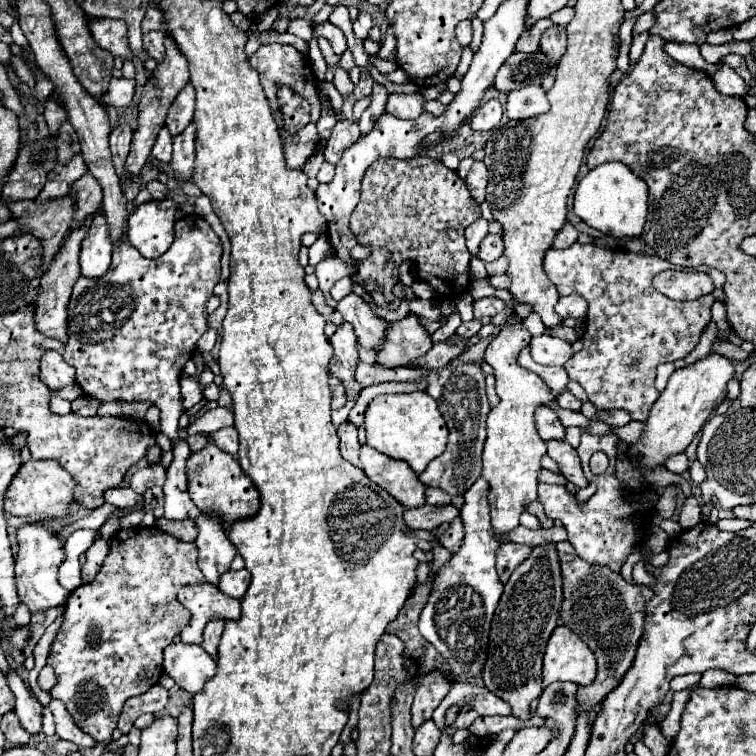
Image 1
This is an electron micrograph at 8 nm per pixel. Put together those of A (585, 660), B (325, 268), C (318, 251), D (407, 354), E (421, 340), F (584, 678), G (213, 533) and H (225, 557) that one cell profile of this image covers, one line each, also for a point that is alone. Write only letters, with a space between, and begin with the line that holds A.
A F
B
C
D E
G H

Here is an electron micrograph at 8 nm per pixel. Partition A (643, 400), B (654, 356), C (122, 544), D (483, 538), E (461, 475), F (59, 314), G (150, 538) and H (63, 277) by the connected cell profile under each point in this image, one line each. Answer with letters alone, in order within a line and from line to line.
A B
C G
D
E
F H

